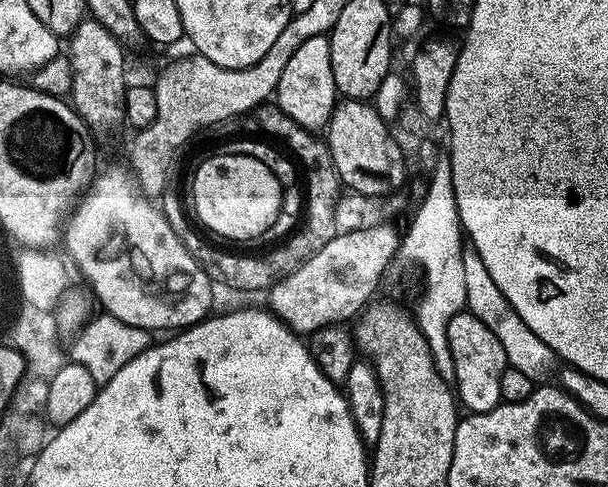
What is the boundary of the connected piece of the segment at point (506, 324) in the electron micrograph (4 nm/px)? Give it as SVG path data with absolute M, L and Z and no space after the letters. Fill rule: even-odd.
M463 245L462 259L464 260L466 310L472 316L476 316L476 320L480 320L484 328L491 330L496 340L500 340L507 366L516 368L516 372L524 372L524 376L542 380L541 378L545 376L550 365L555 365L554 353L550 351L548 344L544 344L544 340L540 340L540 336L536 336L536 332L532 332L532 328L528 328L528 324L524 324L524 320L520 320L520 312L516 312L516 308L508 304L504 292L496 288L496 280L492 280L488 268L484 268L484 260L480 260L473 246Z

